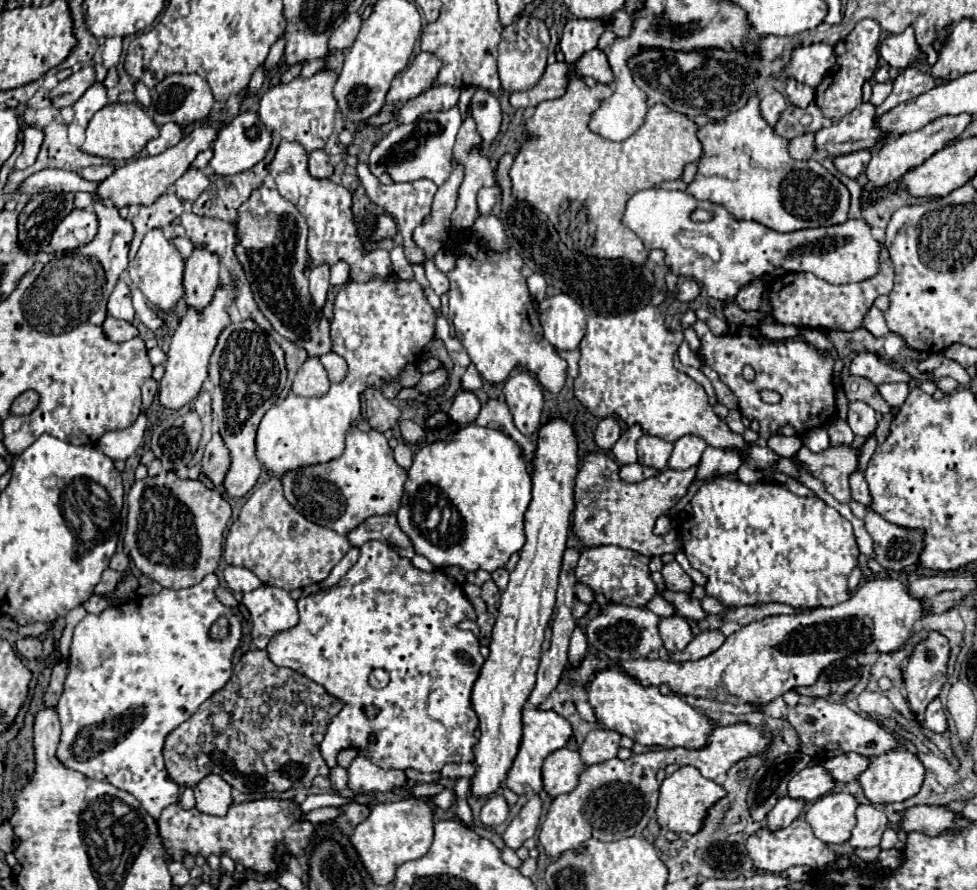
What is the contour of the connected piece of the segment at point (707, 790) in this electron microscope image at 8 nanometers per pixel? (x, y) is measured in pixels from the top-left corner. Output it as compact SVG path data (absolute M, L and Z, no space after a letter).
M680 767L676 773L666 777L660 785L660 797L658 797L658 807L656 807L656 817L660 827L670 829L674 833L698 833L704 825L704 819L708 815L708 809L726 797L726 789L706 777L700 775L696 767Z

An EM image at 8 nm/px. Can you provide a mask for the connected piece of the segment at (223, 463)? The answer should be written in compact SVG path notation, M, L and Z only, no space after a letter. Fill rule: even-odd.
M214 431L210 443L206 445L204 451L204 459L202 459L202 473L216 485L220 487L224 481L224 475L230 467L230 453L226 449L226 445L222 443L222 437L218 431Z

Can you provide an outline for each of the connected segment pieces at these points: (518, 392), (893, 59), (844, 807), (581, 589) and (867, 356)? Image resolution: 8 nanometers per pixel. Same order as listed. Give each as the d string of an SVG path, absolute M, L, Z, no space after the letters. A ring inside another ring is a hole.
M520 371L504 383L504 397L510 413L514 415L514 425L518 427L518 431L532 435L540 425L544 403L542 385L532 373Z
M908 27L906 31L898 35L888 35L880 41L880 57L894 69L904 69L916 63L918 59L924 59L922 51L918 49L918 43L914 39L914 29Z
M826 793L806 811L806 821L814 829L814 835L828 843L840 845L848 841L852 825L856 825L858 801L850 793Z
M576 581L574 593L576 593L576 597L578 597L580 601L584 601L584 603L594 603L594 593L592 593L592 589L588 589L588 585L584 585L582 581Z
M858 353L854 357L852 365L850 365L850 373L870 379L874 385L880 385L880 383L908 383L912 379L906 371L890 367L876 353Z

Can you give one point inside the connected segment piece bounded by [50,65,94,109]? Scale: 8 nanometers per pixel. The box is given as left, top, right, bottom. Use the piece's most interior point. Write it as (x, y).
(67, 92)

